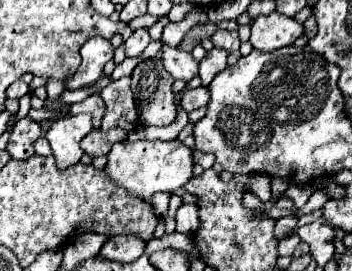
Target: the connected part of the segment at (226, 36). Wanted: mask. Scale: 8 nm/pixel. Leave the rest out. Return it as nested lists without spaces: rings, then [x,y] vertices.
[[[217,30],[213,36],[211,36],[213,44],[217,48],[223,48],[227,52],[237,52],[239,46],[241,46],[241,40],[239,40],[239,34],[237,30]]]

